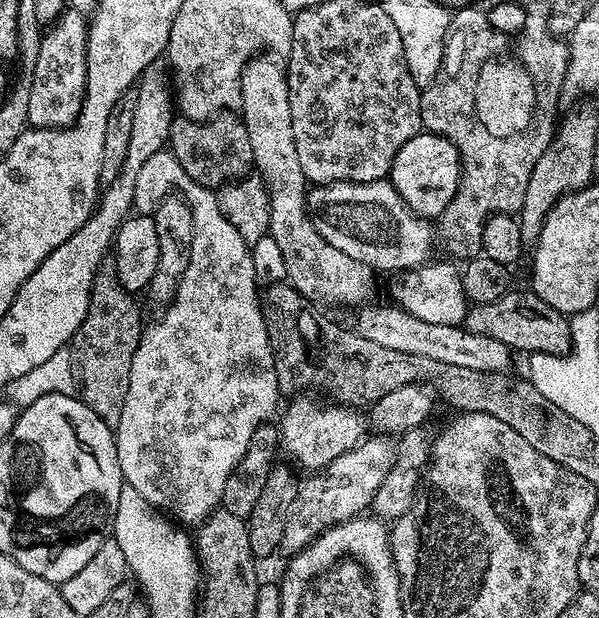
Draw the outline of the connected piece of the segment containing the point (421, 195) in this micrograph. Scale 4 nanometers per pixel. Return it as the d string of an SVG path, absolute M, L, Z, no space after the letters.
M422 130L398 154L392 163L390 183L394 190L410 206L416 216L422 216L432 222L441 216L450 206L454 194L460 185L460 155L456 147L446 138L435 136L433 132Z

